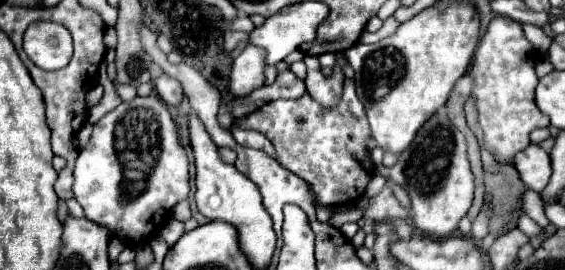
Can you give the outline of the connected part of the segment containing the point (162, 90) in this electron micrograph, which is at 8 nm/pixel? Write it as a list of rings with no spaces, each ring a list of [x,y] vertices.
[[[163,74],[163,76],[155,78],[153,84],[155,84],[157,94],[161,96],[161,100],[163,100],[167,106],[179,106],[179,104],[183,102],[185,94],[183,94],[183,88],[181,88],[181,82],[179,82],[179,80]]]

